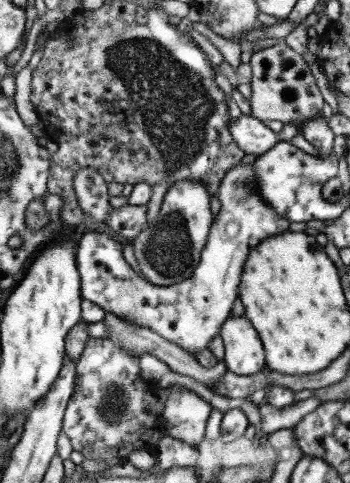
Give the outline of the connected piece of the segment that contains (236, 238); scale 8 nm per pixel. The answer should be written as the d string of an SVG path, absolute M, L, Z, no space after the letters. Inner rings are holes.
M236 163L234 167L226 171L224 177L220 179L217 188L218 202L220 208L216 217L210 225L208 236L202 250L200 250L197 265L193 267L192 274L178 282L178 284L167 286L156 286L146 279L138 276L134 270L122 258L123 241L118 239L107 229L96 231L81 231L76 239L76 270L80 275L80 296L96 304L105 310L106 313L114 314L116 318L124 320L128 318L130 322L138 327L154 330L167 342L177 345L183 352L189 356L196 357L196 354L209 348L209 340L216 337L220 326L224 320L231 316L230 308L232 302L237 298L237 288L240 282L240 268L244 264L244 259L248 256L248 248L255 247L256 244L263 241L264 238L271 237L274 234L284 232L288 228L288 220L280 217L272 207L268 207L262 197L256 191L256 185L252 185L252 164Z

